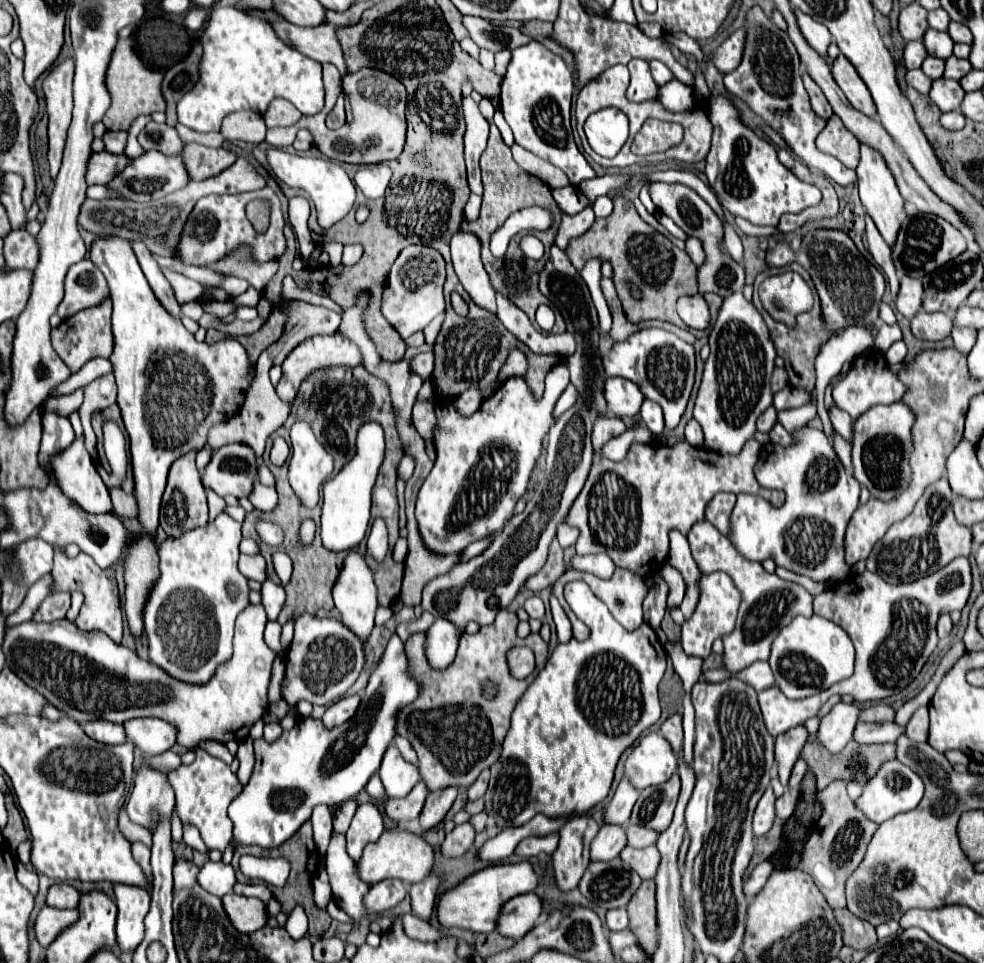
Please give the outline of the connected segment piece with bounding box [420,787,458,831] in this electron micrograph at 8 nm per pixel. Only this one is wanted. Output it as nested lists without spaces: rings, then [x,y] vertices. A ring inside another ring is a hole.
[[[456,787],[432,791],[430,797],[426,797],[426,805],[422,807],[422,813],[420,813],[420,827],[424,831],[436,827],[444,819],[444,815],[448,813],[448,809],[452,807],[456,795],[458,795]]]

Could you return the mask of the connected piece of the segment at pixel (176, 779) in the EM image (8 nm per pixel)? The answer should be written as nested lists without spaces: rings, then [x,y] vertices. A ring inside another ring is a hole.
[[[196,747],[194,753],[196,753],[194,763],[182,765],[166,775],[176,793],[174,811],[180,817],[182,825],[198,827],[208,849],[224,851],[232,841],[232,821],[226,811],[228,811],[228,805],[232,803],[232,799],[242,791],[242,785],[238,783],[236,775],[230,771],[230,767],[224,761],[210,757],[200,747]]]

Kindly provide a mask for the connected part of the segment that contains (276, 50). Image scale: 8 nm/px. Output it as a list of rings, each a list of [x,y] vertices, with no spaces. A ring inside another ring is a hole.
[[[212,7],[210,11],[210,23],[206,23],[206,29],[200,35],[202,43],[202,59],[200,59],[200,77],[198,85],[186,93],[178,105],[178,121],[194,131],[210,133],[218,131],[222,125],[222,119],[228,113],[250,109],[256,113],[264,113],[272,99],[282,97],[288,99],[302,115],[316,115],[324,107],[324,87],[322,87],[322,67],[318,61],[308,59],[306,55],[294,51],[286,43],[282,43],[276,35],[270,23],[260,21],[258,17],[234,11],[234,7]]]

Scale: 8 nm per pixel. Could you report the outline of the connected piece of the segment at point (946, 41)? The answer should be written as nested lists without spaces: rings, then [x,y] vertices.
[[[928,29],[928,31],[924,33],[924,47],[926,47],[928,55],[934,55],[934,57],[940,57],[940,59],[946,59],[946,57],[952,55],[954,41],[952,41],[950,35],[944,33],[944,31]]]

